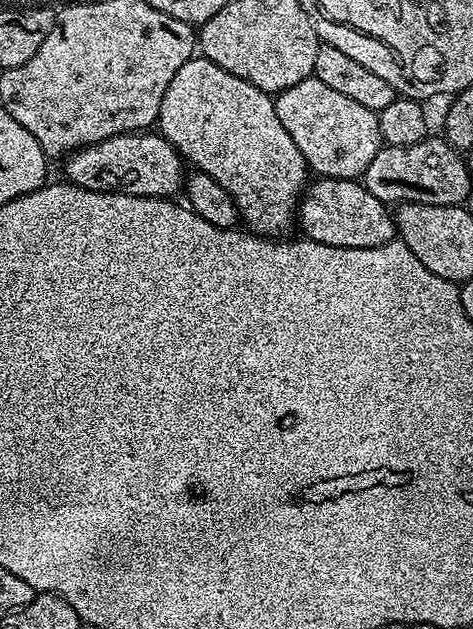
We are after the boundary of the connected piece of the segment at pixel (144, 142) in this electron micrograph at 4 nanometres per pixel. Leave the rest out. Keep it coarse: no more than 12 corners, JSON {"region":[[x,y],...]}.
{"region":[[153,130],[64,157],[68,183],[173,198],[186,165]]}

